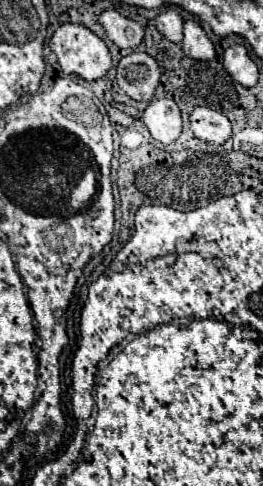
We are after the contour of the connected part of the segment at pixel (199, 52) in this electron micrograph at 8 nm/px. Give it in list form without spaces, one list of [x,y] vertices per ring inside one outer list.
[[[186,21],[184,23],[182,51],[186,53],[186,57],[196,59],[196,61],[210,61],[216,55],[212,41],[206,37],[204,29],[196,21]]]

